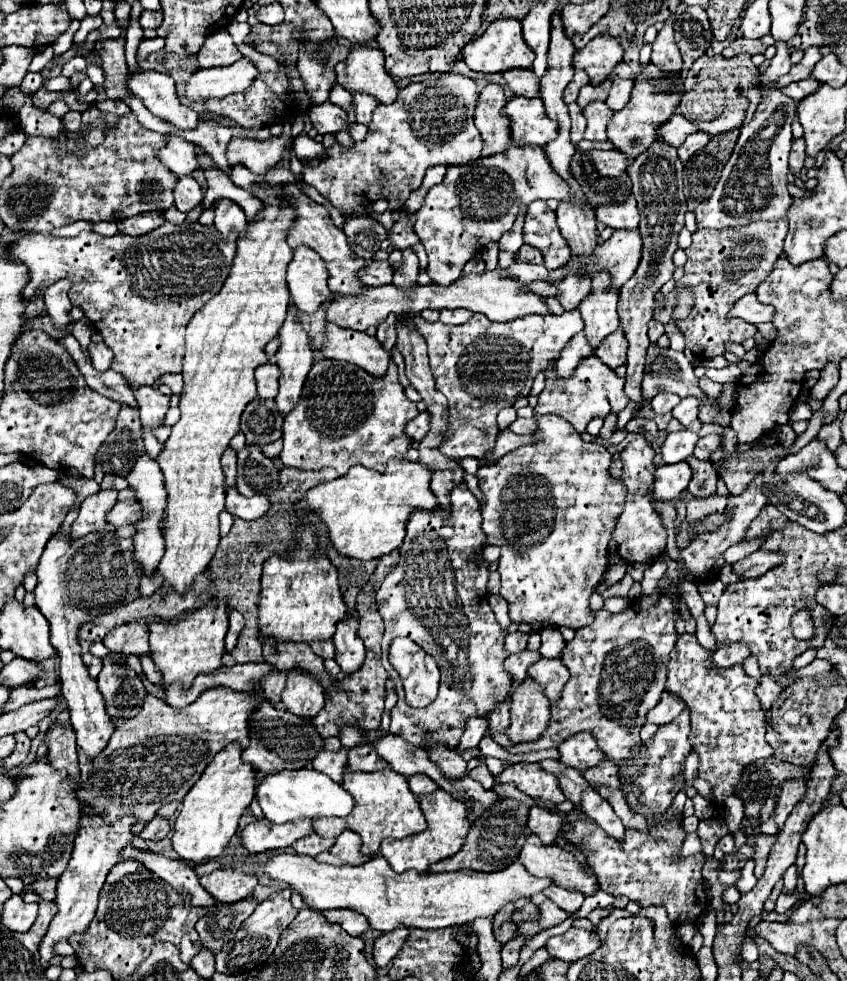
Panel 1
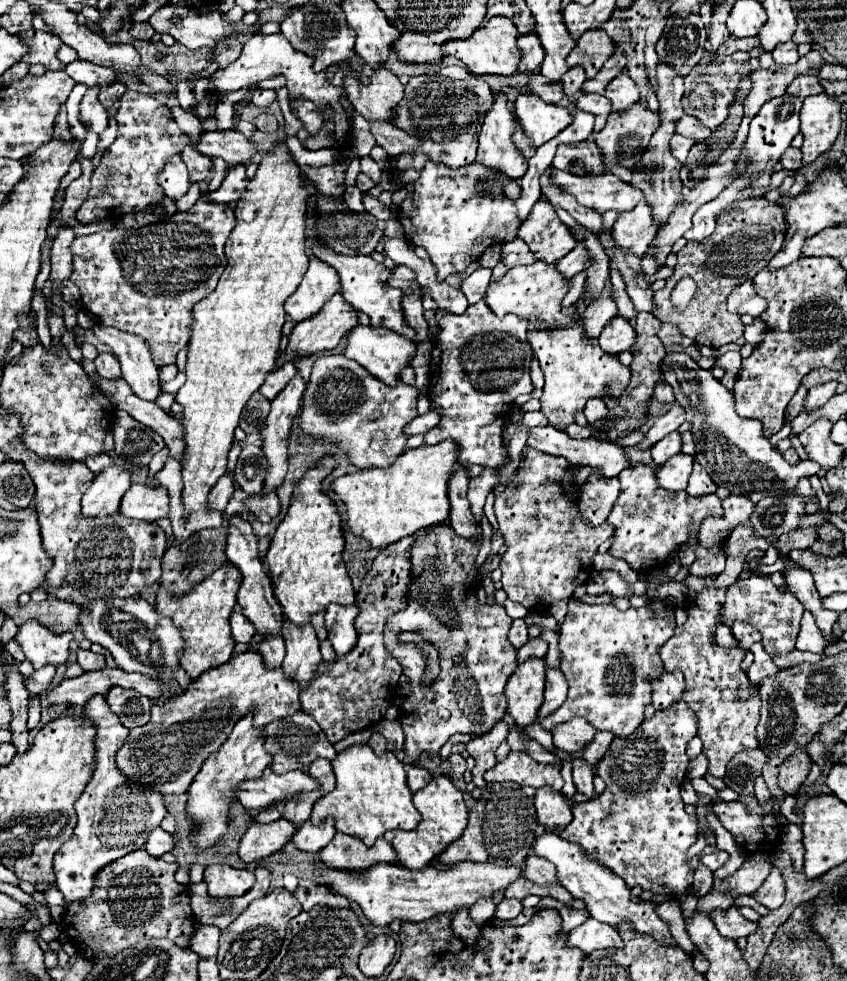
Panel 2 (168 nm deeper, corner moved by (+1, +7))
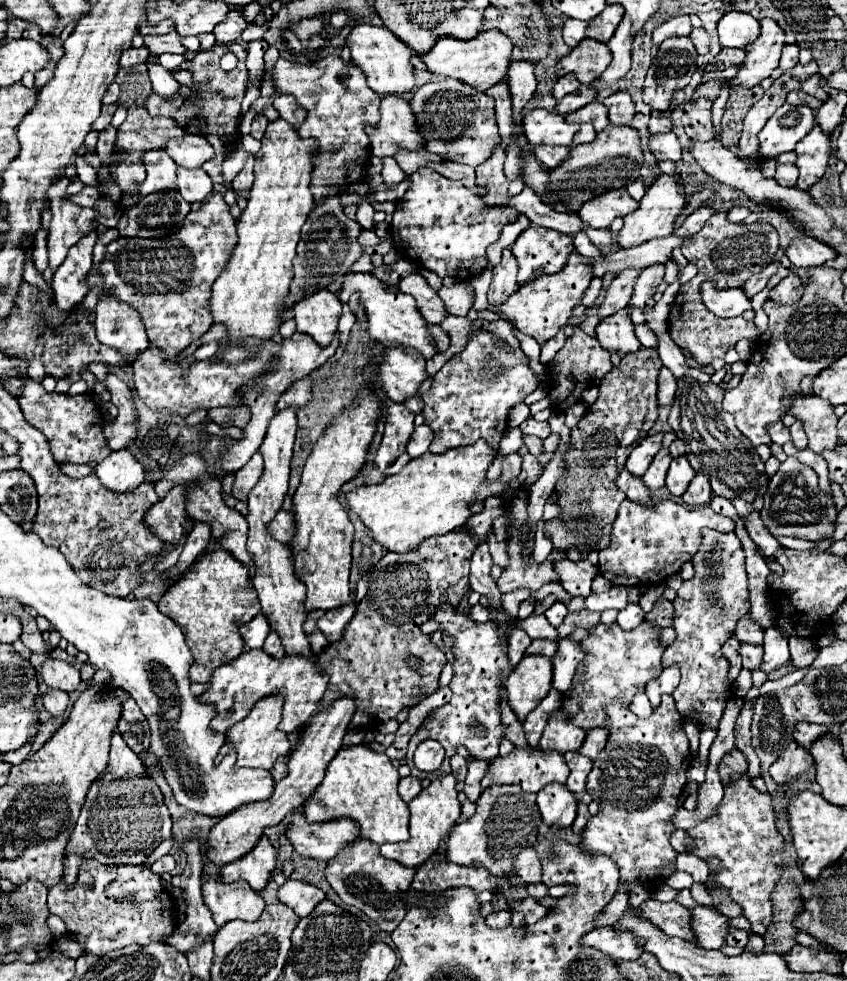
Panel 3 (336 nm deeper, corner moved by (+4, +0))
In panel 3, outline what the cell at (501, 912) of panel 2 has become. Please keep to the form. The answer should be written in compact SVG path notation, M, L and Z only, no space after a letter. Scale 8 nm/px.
M510 910L492 912L492 914L486 918L486 924L492 926L492 928L506 928L506 926L512 924L512 912L510 912Z

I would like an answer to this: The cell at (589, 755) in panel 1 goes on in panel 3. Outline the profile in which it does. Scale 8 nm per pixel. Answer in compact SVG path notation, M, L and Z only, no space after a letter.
M558 710L544 728L544 734L540 738L540 748L566 754L566 752L578 750L582 746L584 738L586 738L586 732L582 728L566 722L566 716Z

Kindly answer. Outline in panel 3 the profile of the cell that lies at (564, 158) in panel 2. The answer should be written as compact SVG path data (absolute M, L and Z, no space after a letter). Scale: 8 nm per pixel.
M536 146L536 156L546 164L546 168L554 170L566 156L570 156L570 146Z

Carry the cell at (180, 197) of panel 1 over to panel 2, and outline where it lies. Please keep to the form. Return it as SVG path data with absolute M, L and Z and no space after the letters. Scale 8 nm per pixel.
M173 155L173 157L165 163L165 167L163 167L163 171L159 173L157 181L159 181L159 185L163 187L163 191L165 191L167 197L181 199L181 197L187 193L187 189L191 187L187 175L189 175L189 173L185 173L185 163L181 161L181 157L179 157L179 155Z

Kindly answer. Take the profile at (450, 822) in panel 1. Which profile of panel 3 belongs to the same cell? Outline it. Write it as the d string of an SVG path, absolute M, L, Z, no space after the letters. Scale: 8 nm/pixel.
M444 774L436 778L428 788L424 788L410 804L408 804L412 816L410 816L410 840L398 842L398 844L382 844L380 854L384 858L392 858L408 868L418 868L422 862L426 862L440 846L444 838L452 832L456 820L460 818L460 802L458 802L458 790L456 790L456 778L452 774Z

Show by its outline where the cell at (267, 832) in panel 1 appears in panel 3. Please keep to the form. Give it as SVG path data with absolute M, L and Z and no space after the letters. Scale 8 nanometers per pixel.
M262 836L256 848L252 848L246 856L230 864L224 864L220 878L224 882L236 882L242 878L258 892L266 888L270 872L274 870L274 864L276 864L276 848L266 836Z

